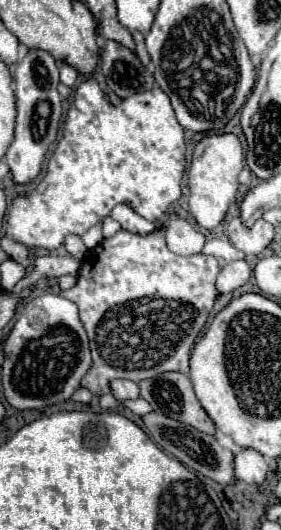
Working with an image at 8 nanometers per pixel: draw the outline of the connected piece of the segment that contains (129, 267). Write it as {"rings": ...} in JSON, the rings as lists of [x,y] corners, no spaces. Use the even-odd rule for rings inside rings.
{"rings":[[[160,226],[146,236],[120,230],[112,238],[102,240],[98,248],[88,250],[76,284],[70,290],[60,292],[62,298],[68,298],[78,306],[80,320],[90,340],[92,366],[82,380],[82,388],[88,388],[94,396],[102,396],[112,392],[110,382],[116,378],[142,382],[164,372],[188,374],[190,350],[208,320],[214,300],[218,298],[214,288],[218,270],[218,260],[214,256],[200,254],[182,258],[170,252],[166,246],[166,226]]]}

